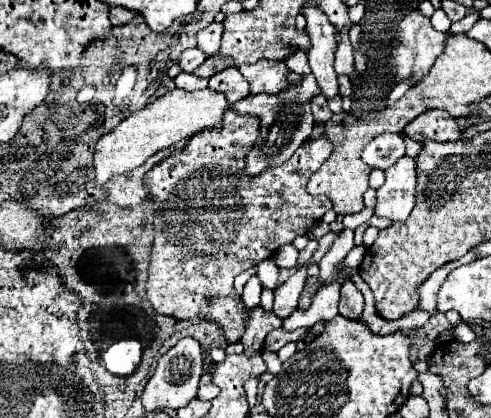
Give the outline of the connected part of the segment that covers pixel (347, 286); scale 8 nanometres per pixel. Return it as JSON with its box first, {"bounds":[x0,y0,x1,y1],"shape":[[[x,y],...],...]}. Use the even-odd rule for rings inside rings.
{"bounds":[340,281,364,319],"shape":[[[346,281],[342,285],[340,291],[340,315],[346,319],[360,319],[362,309],[364,309],[364,297],[362,293],[356,289],[356,285],[352,281]]]}

